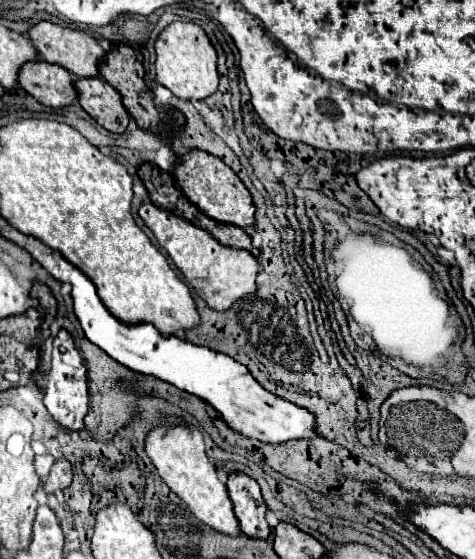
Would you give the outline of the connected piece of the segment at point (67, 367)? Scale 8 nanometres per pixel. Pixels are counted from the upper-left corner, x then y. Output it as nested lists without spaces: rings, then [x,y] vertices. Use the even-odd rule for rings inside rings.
[[[59,330],[59,334],[53,340],[53,362],[51,362],[51,372],[47,376],[47,386],[45,386],[45,406],[59,426],[67,430],[77,430],[77,432],[85,428],[85,416],[89,412],[85,362],[67,330]]]

